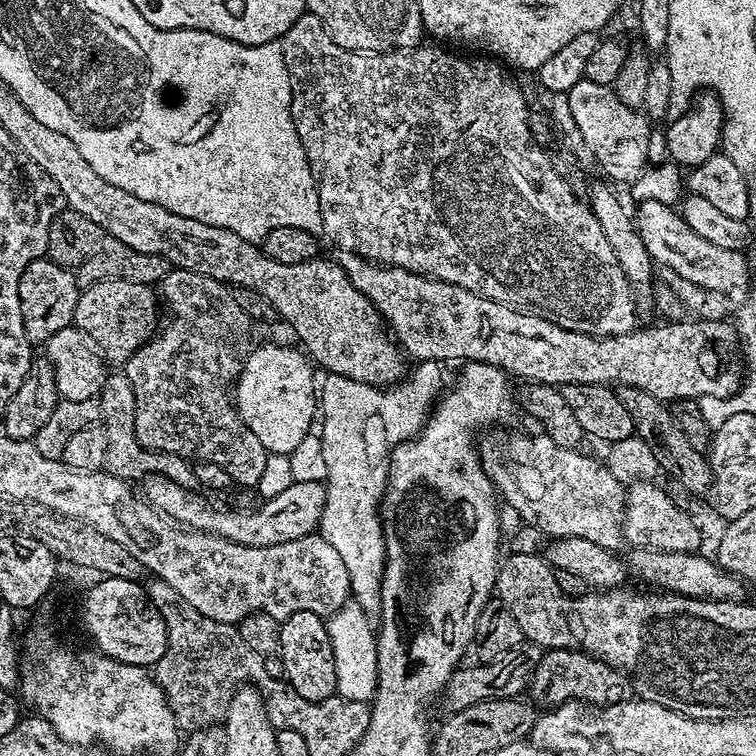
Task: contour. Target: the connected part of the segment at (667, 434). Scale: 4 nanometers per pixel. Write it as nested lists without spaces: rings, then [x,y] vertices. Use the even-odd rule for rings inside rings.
[[[637,388],[619,389],[622,406],[626,406],[630,418],[634,418],[634,433],[642,442],[650,446],[654,458],[659,464],[659,471],[673,480],[677,489],[683,490],[692,498],[707,497],[712,491],[712,471],[708,465],[708,457],[701,449],[690,446],[686,434],[682,434],[682,426],[678,426],[673,409],[654,394],[646,394],[646,390]]]

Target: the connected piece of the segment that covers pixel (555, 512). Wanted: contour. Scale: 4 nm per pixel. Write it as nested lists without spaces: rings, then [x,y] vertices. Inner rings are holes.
[[[488,430],[479,437],[478,451],[480,453],[480,464],[484,467],[484,472],[491,478],[492,485],[495,486],[497,493],[521,516],[523,523],[530,527],[536,527],[544,533],[545,537],[570,537],[589,539],[590,542],[597,543],[606,549],[616,550],[619,544],[625,543],[624,538],[624,513],[626,511],[626,488],[623,483],[620,483],[618,478],[614,476],[608,469],[603,459],[595,460],[592,456],[587,456],[584,450],[577,450],[575,448],[563,448],[558,446],[558,442],[554,442],[549,436],[543,434],[535,434],[536,436],[527,436],[524,432],[496,432],[500,430]]]

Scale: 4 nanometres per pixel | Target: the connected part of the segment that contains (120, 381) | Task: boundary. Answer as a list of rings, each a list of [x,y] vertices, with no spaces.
[[[109,375],[104,381],[104,387],[101,388],[98,399],[102,424],[108,429],[108,455],[113,461],[117,460],[116,468],[114,467],[115,475],[123,476],[129,482],[135,481],[135,476],[140,476],[139,478],[165,476],[170,482],[176,482],[183,488],[192,490],[197,487],[193,465],[183,456],[175,456],[169,452],[152,452],[138,442],[134,430],[134,414],[136,413],[134,390],[130,386],[127,375]]]

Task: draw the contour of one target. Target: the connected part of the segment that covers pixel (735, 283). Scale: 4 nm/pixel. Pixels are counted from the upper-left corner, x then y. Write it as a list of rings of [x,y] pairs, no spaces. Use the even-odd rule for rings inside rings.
[[[639,201],[635,209],[636,232],[642,238],[642,246],[650,254],[657,265],[669,268],[669,273],[678,278],[686,278],[686,282],[694,282],[705,293],[721,292],[724,296],[743,297],[750,287],[748,281],[748,260],[743,251],[726,250],[722,246],[714,246],[714,242],[706,242],[690,226],[683,215],[673,205],[658,201]]]

